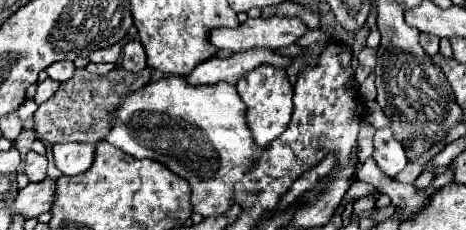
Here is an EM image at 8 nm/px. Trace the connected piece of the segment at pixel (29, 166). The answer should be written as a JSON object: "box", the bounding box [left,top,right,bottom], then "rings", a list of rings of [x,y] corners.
{"box":[25,152,47,182],"rings":[[[29,152],[25,158],[25,174],[29,182],[45,180],[47,178],[47,158],[37,152]]]}

